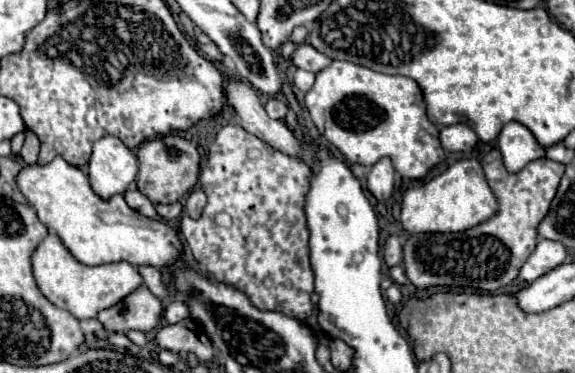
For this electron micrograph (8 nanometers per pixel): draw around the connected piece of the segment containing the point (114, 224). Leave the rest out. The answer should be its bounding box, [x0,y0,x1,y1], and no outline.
[16,157,182,267]

